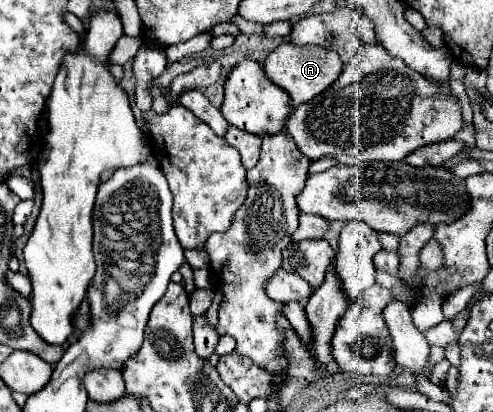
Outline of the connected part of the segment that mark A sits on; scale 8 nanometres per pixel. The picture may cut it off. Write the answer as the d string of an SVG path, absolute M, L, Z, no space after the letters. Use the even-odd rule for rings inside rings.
M281 43L277 49L273 49L267 55L263 67L265 67L267 77L275 85L279 85L281 89L285 89L291 95L293 107L299 107L301 103L311 101L321 91L325 91L331 83L337 81L337 77L343 71L343 61L337 55L337 51L331 51L331 49L323 49L323 47L297 47L293 43Z

